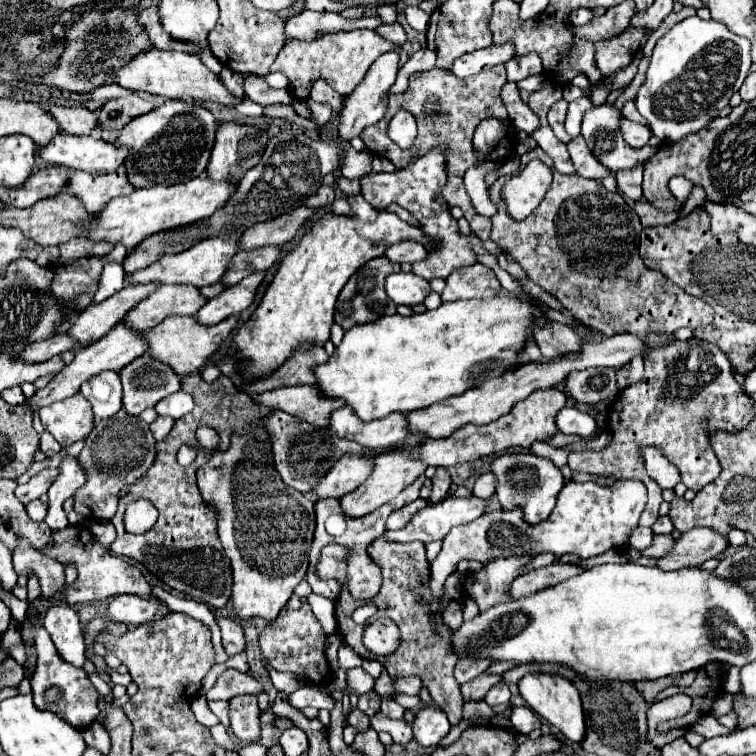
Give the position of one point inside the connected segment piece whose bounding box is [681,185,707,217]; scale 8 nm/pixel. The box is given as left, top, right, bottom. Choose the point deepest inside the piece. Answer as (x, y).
(698, 198)

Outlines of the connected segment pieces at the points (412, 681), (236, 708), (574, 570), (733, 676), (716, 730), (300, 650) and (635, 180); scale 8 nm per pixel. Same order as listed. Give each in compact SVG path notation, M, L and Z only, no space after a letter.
M401 677L395 679L395 691L397 693L405 693L405 695L419 695L421 689L421 679L419 677Z
M241 695L241 697L233 697L229 701L231 711L231 723L233 723L233 733L239 741L257 741L261 727L259 727L259 717L261 711L257 707L257 697L253 695Z
M553 561L551 565L547 567L541 567L541 569L533 569L521 577L517 577L517 581L513 581L513 597L519 599L519 597L525 597L525 595L531 595L531 593L539 593L543 589L549 589L569 577L575 577L579 575L581 571L585 571L583 567L575 565L575 563L559 563L559 561Z
M731 667L731 669L729 669L729 673L727 673L727 675L724 675L724 691L734 694L740 690L741 679L739 679L739 671L741 671L741 669L737 669L737 667Z
M713 715L703 717L703 719L701 719L701 725L693 725L693 731L695 731L695 733L701 733L705 739L711 739L711 737L715 737L715 735L725 735L725 733L729 733L729 729L727 729L727 727L721 727Z
M307 603L299 611L293 611L289 607L281 609L279 617L261 629L259 645L269 665L275 667L277 671L291 671L301 679L311 679L313 683L319 685L327 685L331 681L331 667L327 663L325 647L323 647L325 633L313 611L307 609Z
M633 167L629 171L619 171L615 175L619 191L633 201L639 201L643 195L641 193L641 177L643 177L643 167Z

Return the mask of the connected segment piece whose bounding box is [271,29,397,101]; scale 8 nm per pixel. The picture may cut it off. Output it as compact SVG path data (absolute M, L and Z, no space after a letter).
M359 29L359 31L337 31L337 33L327 33L323 37L317 37L315 41L299 41L299 39L289 39L281 53L277 55L277 61L273 63L271 71L281 71L289 77L291 83L291 95L295 99L309 99L309 89L311 83L317 77L325 77L333 89L337 89L341 95L353 93L353 89L363 81L367 69L371 63L387 53L397 49L395 43L383 39L377 31L371 29Z

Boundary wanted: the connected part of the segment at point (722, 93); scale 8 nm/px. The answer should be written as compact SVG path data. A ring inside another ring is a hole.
M697 15L683 19L679 23L675 23L655 45L653 55L651 55L651 63L649 63L649 71L647 71L647 79L645 83L639 87L639 93L635 97L637 109L639 113L649 121L651 131L657 139L665 141L679 141L689 133L697 133L699 129L703 129L705 125L709 125L717 113L727 105L729 97L739 91L739 87L743 85L747 73L749 73L751 61L749 61L749 41L745 41L745 37L739 37L735 33L731 33L725 23L719 21L703 21Z

